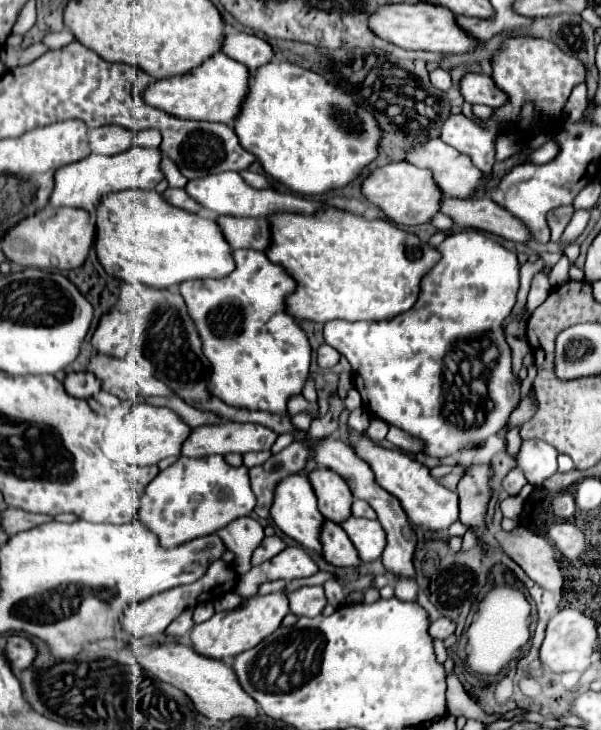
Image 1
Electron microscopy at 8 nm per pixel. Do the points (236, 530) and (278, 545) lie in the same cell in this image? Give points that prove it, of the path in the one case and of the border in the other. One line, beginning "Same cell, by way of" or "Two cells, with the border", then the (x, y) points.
Two cells, with the border (252, 566), (251, 557), (253, 551), (261, 544), (261, 541), (264, 539), (264, 537)

